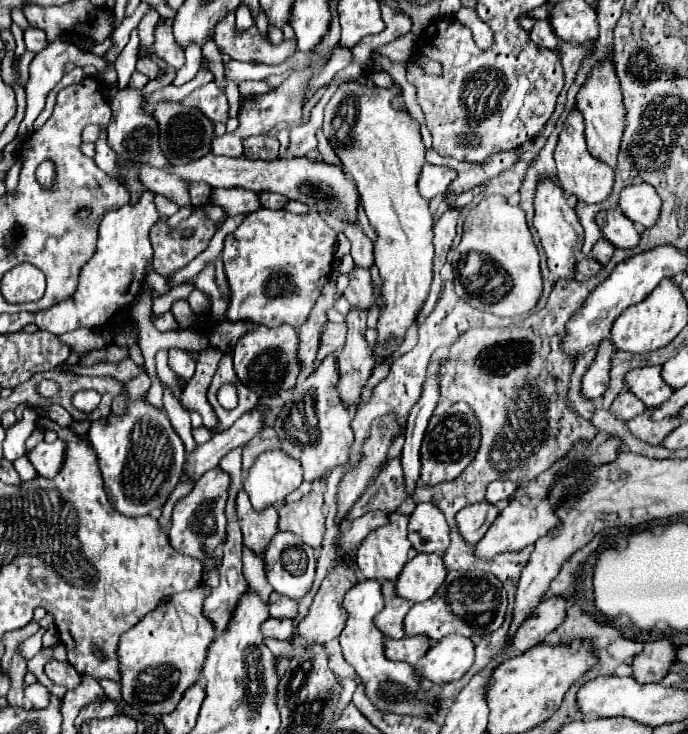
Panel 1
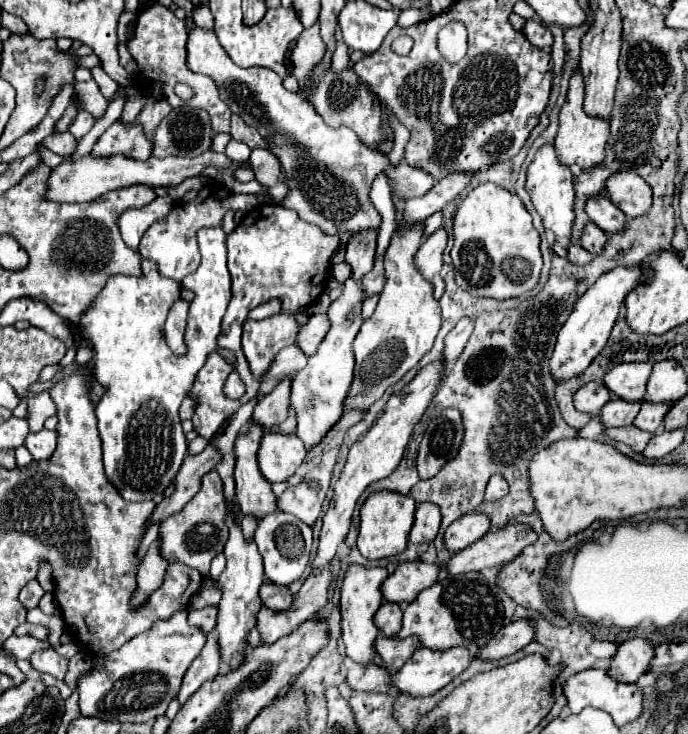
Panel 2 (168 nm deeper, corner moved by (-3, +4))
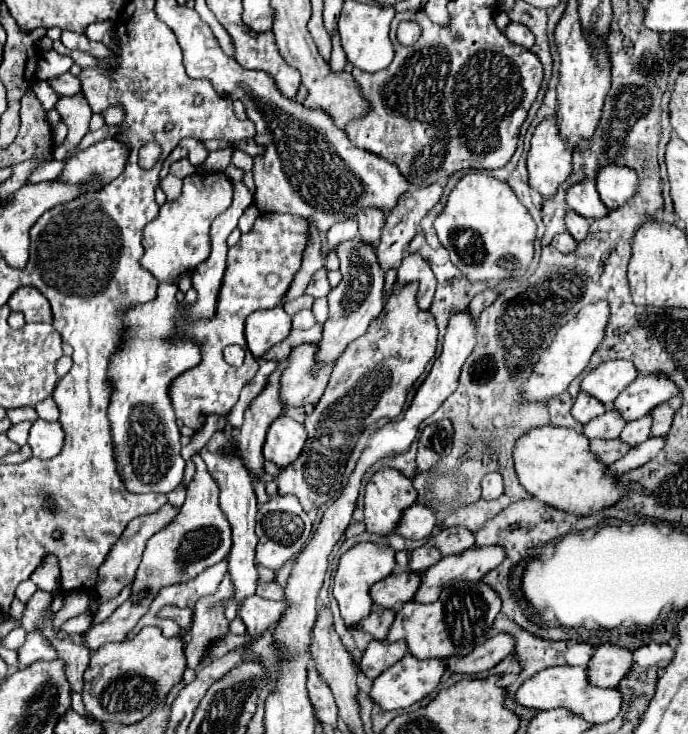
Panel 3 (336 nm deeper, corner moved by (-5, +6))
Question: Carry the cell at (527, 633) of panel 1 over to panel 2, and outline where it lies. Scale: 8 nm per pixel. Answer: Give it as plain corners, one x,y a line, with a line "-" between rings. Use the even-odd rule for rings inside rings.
521,618
521,620
515,620
509,626
505,626
493,638
493,642
489,642
487,646
483,646
479,650
479,656
481,658
489,658
489,660
511,656
511,654
523,650
527,644
531,644
531,640
535,640
533,620

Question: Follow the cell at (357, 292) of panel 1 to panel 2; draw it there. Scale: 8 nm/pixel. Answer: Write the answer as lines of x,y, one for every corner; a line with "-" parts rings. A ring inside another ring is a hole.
365,230
355,234
347,242
345,262
349,262
349,266
353,268
353,278
357,280
361,280
373,268
375,246
377,246
375,238
377,238
377,230

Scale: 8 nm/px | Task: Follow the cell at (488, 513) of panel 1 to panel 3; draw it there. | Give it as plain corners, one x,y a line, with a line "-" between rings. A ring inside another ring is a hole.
445,528
439,536
431,536
423,546
409,554
409,570
421,572
445,556
469,550
475,544
475,534
465,528

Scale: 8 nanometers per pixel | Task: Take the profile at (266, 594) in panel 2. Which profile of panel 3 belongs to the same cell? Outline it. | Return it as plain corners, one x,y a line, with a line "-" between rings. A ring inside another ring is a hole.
259,582
257,594
265,600
283,600
283,588
277,582

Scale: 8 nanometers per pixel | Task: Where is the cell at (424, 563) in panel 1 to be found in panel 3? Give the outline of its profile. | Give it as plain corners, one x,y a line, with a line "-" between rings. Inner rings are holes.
401,572
401,574
391,574
371,586
371,600
375,606
381,608
399,608
401,604
409,602
413,594
419,588
419,574
415,572

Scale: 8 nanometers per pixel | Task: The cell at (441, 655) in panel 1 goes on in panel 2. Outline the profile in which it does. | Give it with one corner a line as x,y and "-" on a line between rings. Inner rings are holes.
421,646
393,676
393,686
411,696
431,696
457,678
469,662
471,654
465,648
429,650

